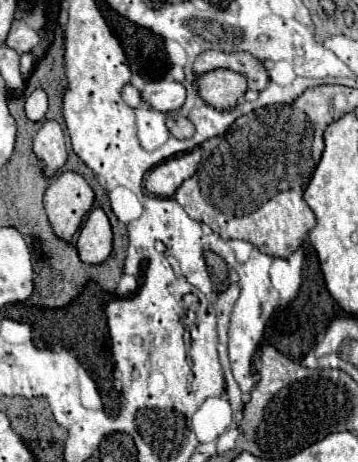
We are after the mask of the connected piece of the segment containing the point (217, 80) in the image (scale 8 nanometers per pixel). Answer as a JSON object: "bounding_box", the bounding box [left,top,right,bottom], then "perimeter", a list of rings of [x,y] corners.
{"bounding_box":[197,69,247,111],"perimeter":[[[215,69],[205,73],[197,79],[197,85],[201,99],[219,111],[235,107],[237,99],[247,91],[247,79],[241,73],[233,73],[229,69]]]}

